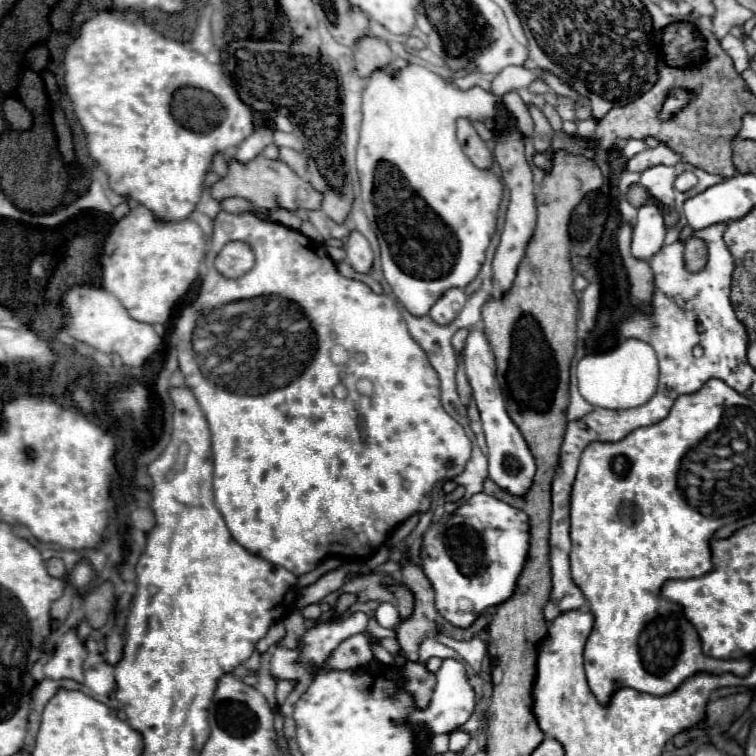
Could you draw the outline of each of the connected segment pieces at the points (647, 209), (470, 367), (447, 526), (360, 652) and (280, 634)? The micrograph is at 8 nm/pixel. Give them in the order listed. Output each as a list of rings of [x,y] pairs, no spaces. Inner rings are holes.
[[[642,204],[638,208],[638,220],[634,226],[634,238],[632,238],[632,254],[640,260],[650,260],[664,242],[666,226],[662,212],[656,204]]]
[[[470,328],[466,346],[464,346],[464,366],[466,376],[474,392],[474,400],[480,410],[486,442],[488,442],[488,466],[490,466],[490,478],[506,492],[510,494],[526,494],[526,490],[532,484],[536,466],[534,458],[528,450],[528,444],[518,430],[518,426],[510,420],[504,402],[501,384],[496,377],[496,364],[494,364],[494,352],[486,340],[486,334],[478,328]]]
[[[486,492],[474,494],[454,514],[424,532],[420,566],[436,590],[438,612],[450,624],[468,628],[486,608],[508,600],[526,562],[530,544],[528,516]]]
[[[356,634],[348,640],[344,640],[328,658],[328,668],[338,670],[350,670],[350,668],[366,668],[372,662],[372,650],[368,646],[368,640],[364,634]]]
[[[282,622],[272,624],[272,626],[270,626],[270,630],[268,630],[268,634],[266,634],[258,644],[256,644],[258,652],[266,652],[270,646],[278,644],[278,642],[284,638],[284,634],[286,634],[286,628],[284,628],[284,624],[282,624]]]

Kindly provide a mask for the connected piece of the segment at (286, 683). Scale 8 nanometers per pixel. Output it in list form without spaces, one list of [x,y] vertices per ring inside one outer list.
[[[278,680],[278,684],[276,684],[276,704],[278,706],[284,704],[284,698],[292,692],[292,686],[294,686],[294,682],[290,682],[290,680]]]

